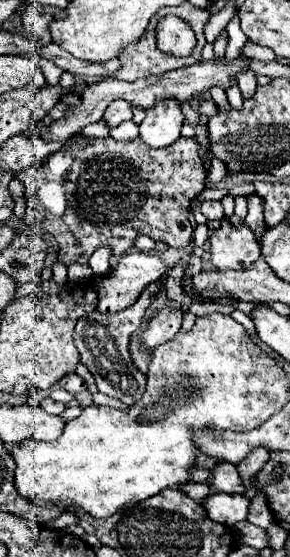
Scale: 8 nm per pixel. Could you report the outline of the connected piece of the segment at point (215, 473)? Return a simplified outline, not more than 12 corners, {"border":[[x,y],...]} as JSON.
{"border":[[235,464],[209,470],[207,484],[219,492],[245,492]]}

